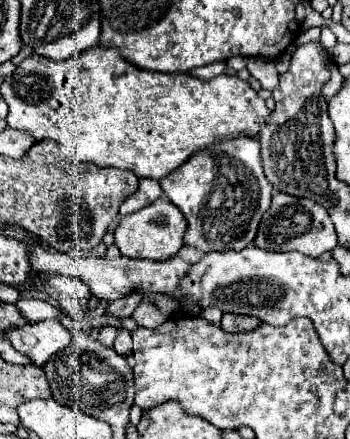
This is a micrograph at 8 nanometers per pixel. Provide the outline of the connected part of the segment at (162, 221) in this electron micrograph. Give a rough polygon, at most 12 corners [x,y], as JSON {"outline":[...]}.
{"outline":[[160,197],[124,215],[124,257],[164,261],[184,245],[180,209]]}

